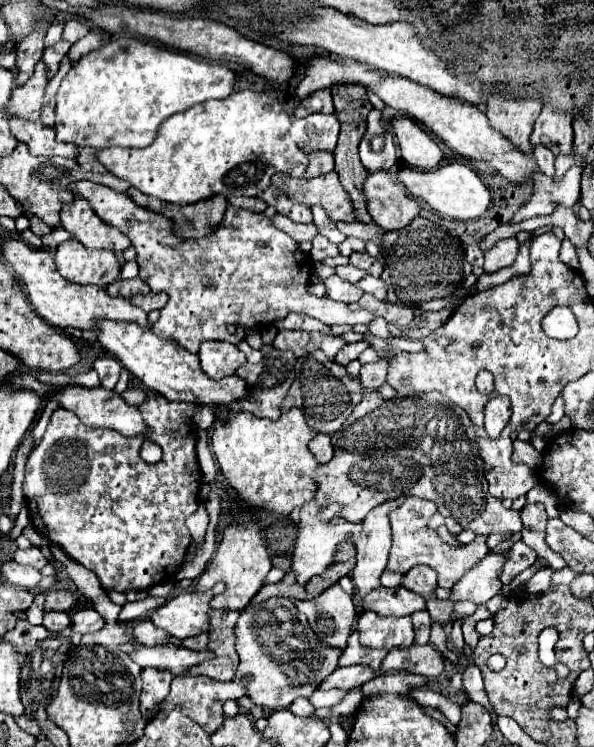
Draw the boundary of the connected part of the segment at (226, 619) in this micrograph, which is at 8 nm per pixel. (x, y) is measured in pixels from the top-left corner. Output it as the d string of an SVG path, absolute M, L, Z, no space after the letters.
M210 610L210 642L208 650L216 654L214 660L206 660L188 672L188 676L204 674L218 682L232 682L234 672L238 668L238 654L236 654L236 634L234 626L240 618L240 612L232 610Z

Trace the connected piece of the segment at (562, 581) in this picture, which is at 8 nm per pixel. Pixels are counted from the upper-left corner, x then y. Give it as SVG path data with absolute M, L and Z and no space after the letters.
M569 567L556 570L552 575L552 586L550 590L554 590L559 585L569 585L576 576L577 573Z

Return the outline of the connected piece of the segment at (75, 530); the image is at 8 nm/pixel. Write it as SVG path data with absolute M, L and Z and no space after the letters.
M145 390L148 398L139 406L146 424L150 424L150 440L162 448L162 460L148 464L140 458L142 436L126 438L116 430L90 428L64 408L54 410L40 446L26 462L24 498L28 498L30 518L36 530L58 544L72 560L92 570L104 590L124 592L128 588L146 590L162 580L172 578L184 564L190 544L186 518L198 510L200 466L196 460L196 428L186 420L186 412L198 412L200 406L186 402L168 402L164 396Z

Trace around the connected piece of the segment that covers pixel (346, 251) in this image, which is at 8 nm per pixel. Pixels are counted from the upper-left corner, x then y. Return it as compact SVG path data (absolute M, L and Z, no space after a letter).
M346 238L338 248L344 256L350 256L352 252L365 252L365 242L360 238Z

